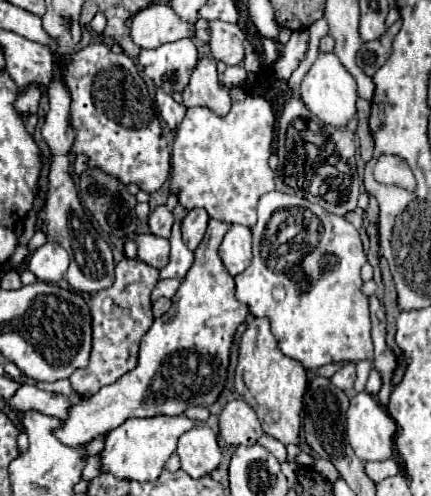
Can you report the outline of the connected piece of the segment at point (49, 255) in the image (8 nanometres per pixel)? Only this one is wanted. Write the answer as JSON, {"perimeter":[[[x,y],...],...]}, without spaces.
{"perimeter":[[[49,240],[29,258],[29,270],[43,282],[59,282],[69,268],[69,254],[63,246]]]}

